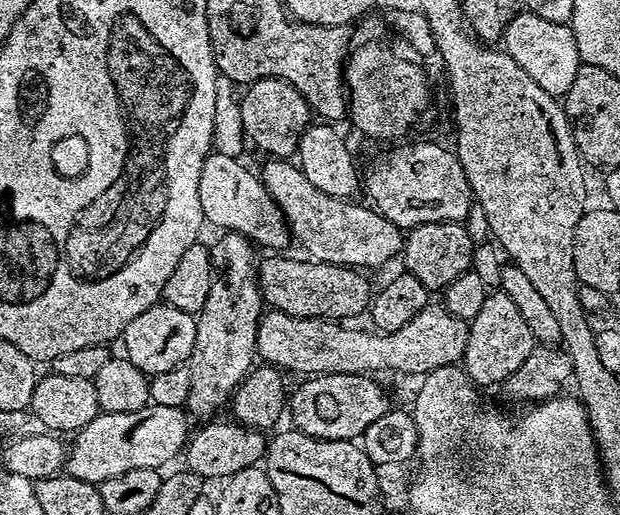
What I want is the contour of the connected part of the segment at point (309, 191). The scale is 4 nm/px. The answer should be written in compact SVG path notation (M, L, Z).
M271 158L261 171L263 185L283 211L290 233L299 239L306 255L321 264L341 264L344 268L368 270L400 255L404 233L389 218L366 203L354 204L354 199L342 200L317 190L299 169L298 163L287 158Z

